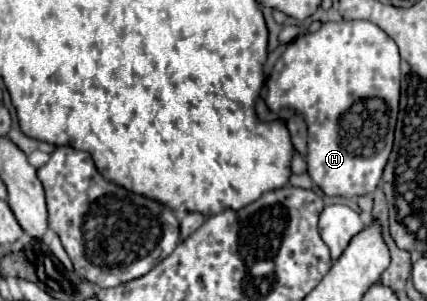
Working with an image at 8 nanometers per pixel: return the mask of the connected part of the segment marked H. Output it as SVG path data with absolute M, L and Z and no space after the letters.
M339 21L323 23L315 33L297 37L277 59L267 81L267 107L277 113L283 107L299 113L307 123L309 177L325 195L359 197L377 189L385 163L393 147L393 131L399 111L399 51L395 41L371 21Z

